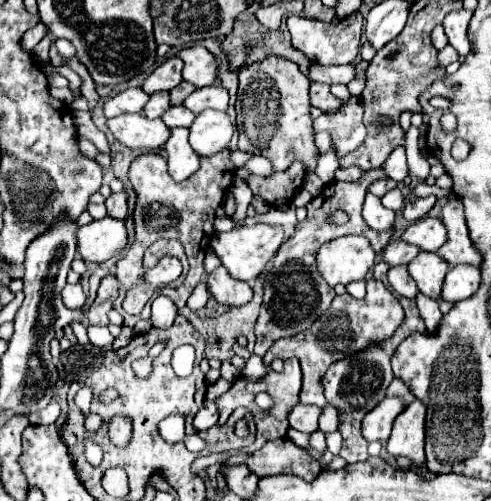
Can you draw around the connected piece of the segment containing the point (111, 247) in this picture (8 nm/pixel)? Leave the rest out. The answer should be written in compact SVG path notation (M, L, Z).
M104 217L100 221L92 221L76 231L76 249L86 263L102 263L110 257L120 255L126 247L126 225L118 219Z

